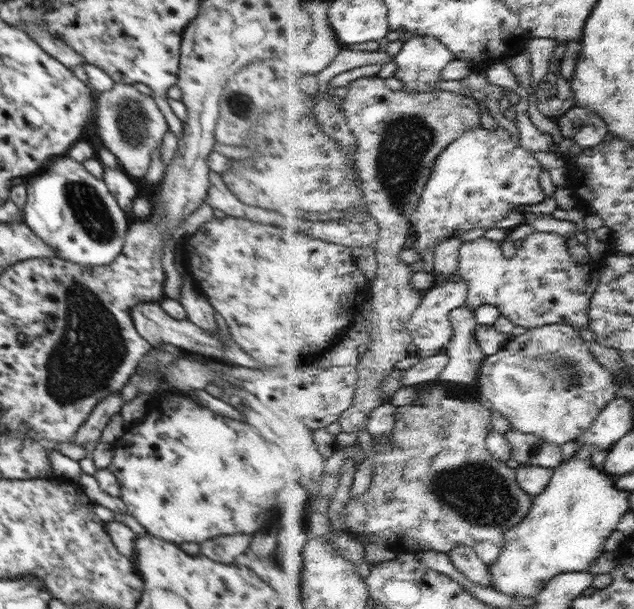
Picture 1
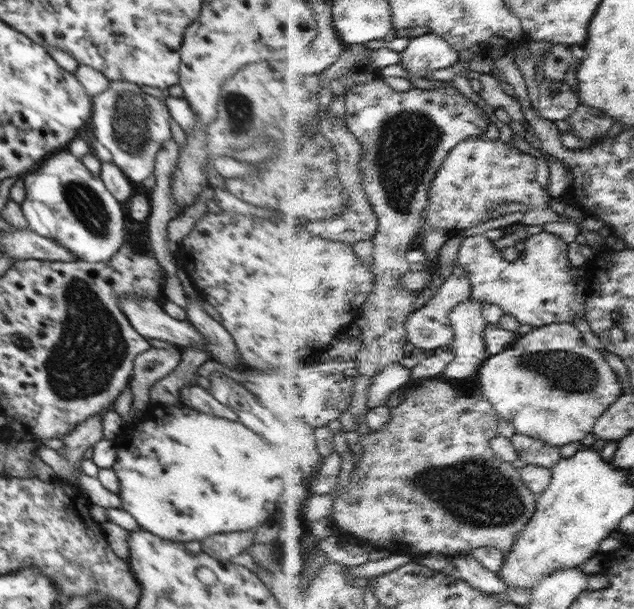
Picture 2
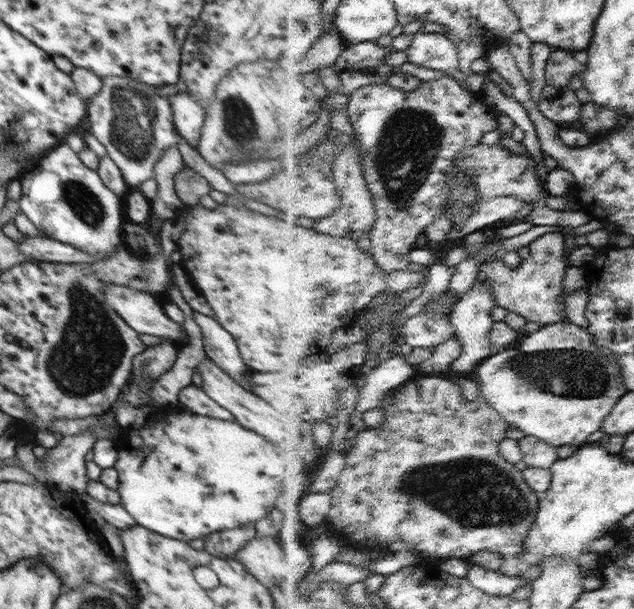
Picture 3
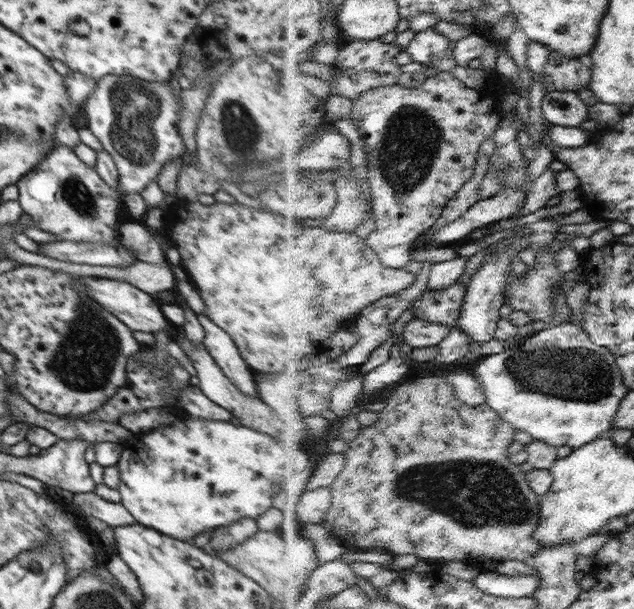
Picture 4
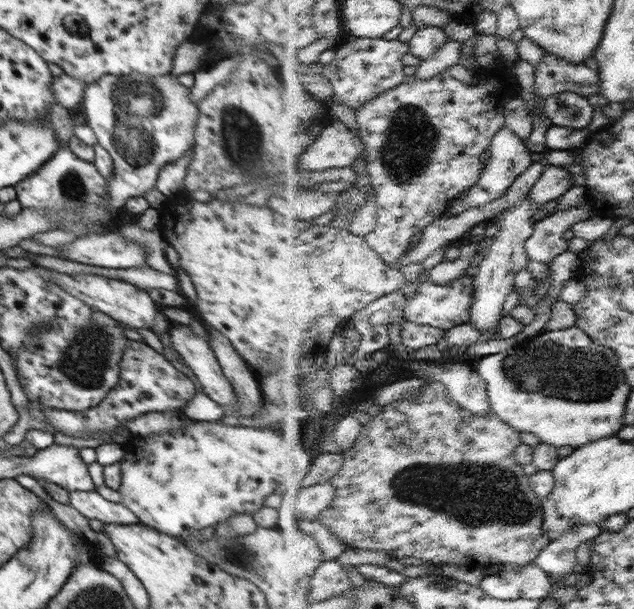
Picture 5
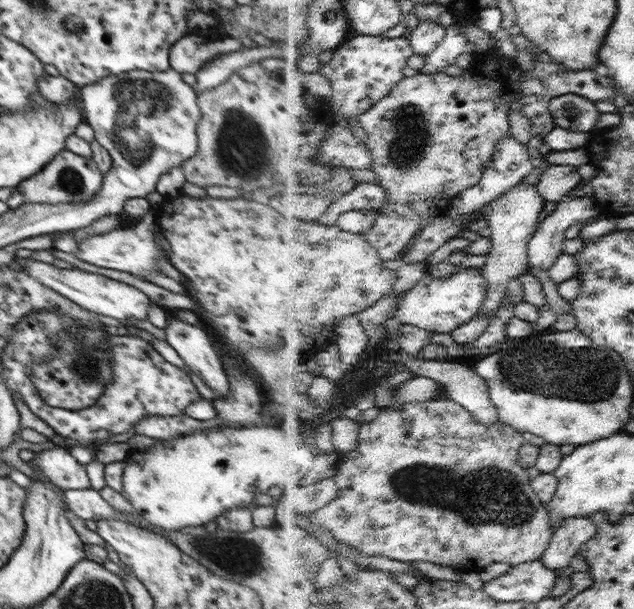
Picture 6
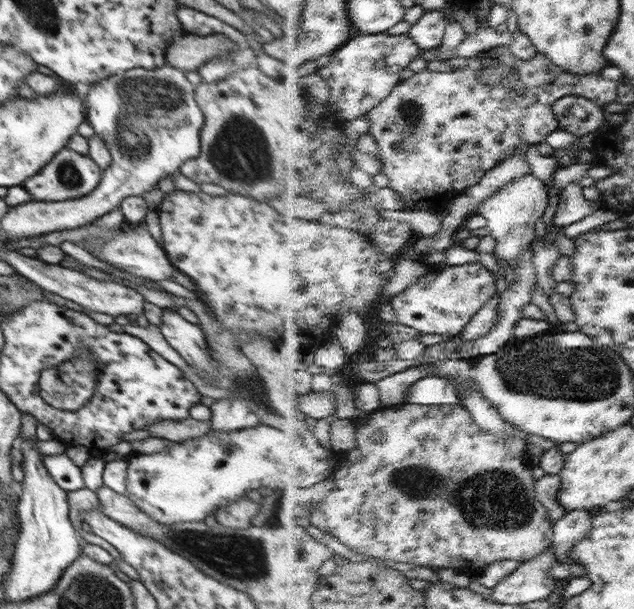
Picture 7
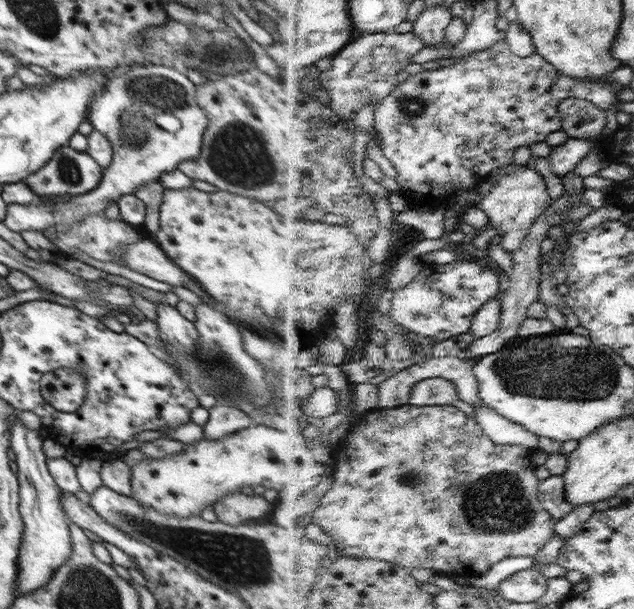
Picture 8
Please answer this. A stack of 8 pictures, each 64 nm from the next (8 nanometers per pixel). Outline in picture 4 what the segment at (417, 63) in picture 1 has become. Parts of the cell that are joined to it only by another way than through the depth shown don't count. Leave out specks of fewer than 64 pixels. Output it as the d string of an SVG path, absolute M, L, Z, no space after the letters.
M429 28L420 31L411 41L406 51L413 60L423 64L435 64L441 74L454 70L458 66L458 58L453 56L455 42L448 37Z

